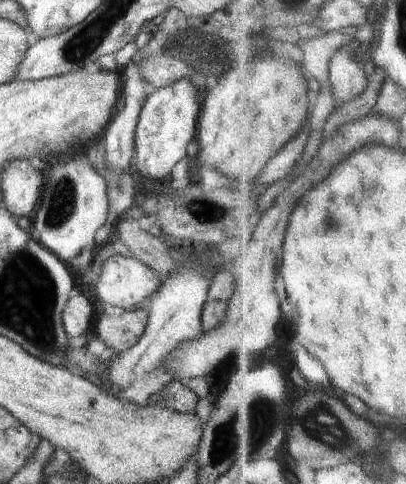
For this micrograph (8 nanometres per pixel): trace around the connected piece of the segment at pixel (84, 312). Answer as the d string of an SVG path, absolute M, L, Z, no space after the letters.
M82 295L70 298L61 317L68 338L85 335L92 322L92 306Z

